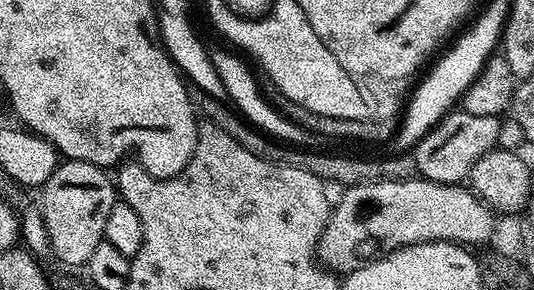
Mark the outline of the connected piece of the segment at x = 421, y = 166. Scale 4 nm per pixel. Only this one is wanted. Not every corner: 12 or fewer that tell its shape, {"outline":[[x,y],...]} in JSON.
{"outline":[[452,110],[414,147],[417,173],[467,181],[501,117]]}

